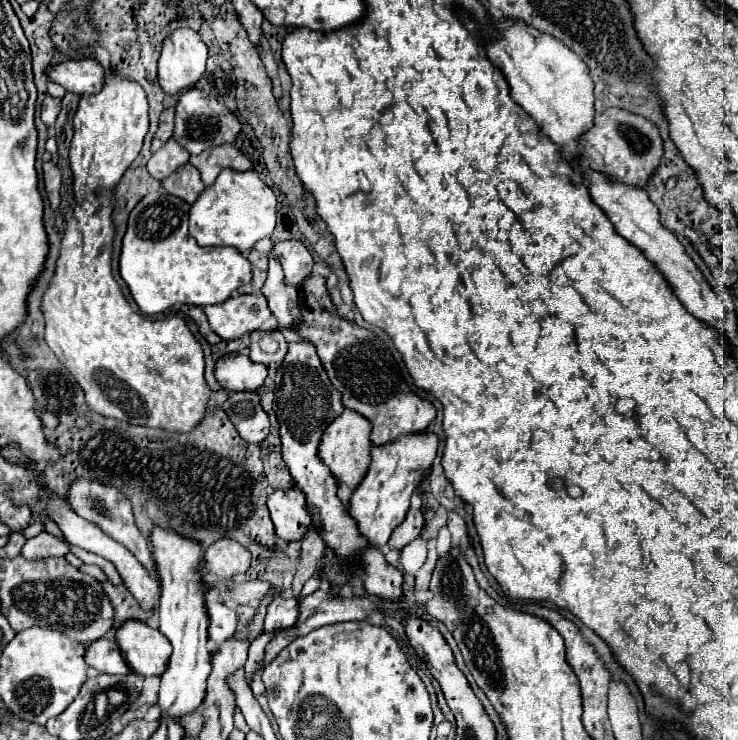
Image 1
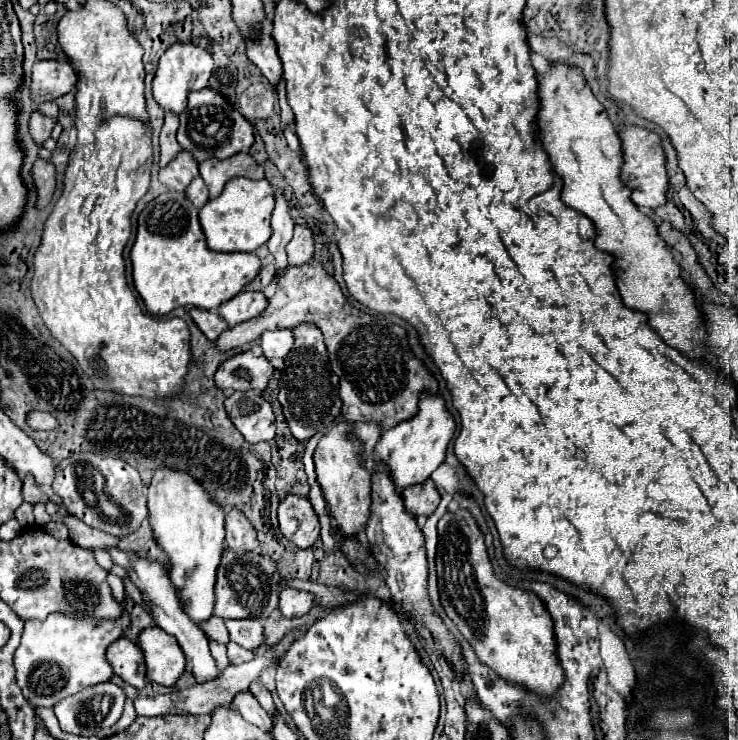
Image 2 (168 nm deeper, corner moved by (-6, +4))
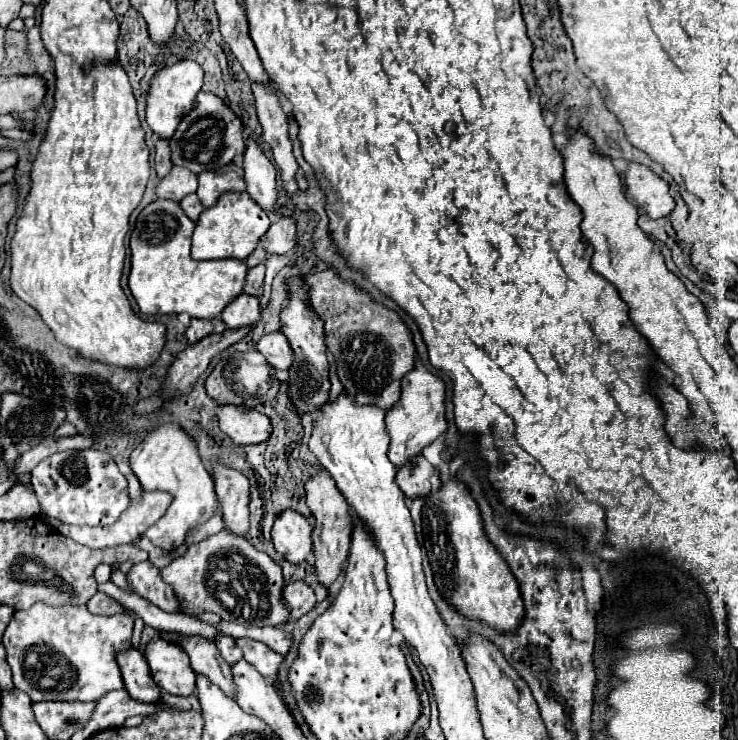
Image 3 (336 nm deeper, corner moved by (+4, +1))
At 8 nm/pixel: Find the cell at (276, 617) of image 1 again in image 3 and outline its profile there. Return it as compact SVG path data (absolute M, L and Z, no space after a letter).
M295 581L283 587L283 603L289 609L289 617L293 621L297 621L299 617L303 617L307 611L311 611L317 603L313 589L303 583L303 581Z

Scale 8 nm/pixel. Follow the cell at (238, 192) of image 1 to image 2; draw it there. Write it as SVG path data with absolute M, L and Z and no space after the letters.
M233 178L227 182L223 194L209 200L199 210L201 228L205 232L205 242L217 252L255 252L271 236L271 212L275 206L273 188L267 180Z

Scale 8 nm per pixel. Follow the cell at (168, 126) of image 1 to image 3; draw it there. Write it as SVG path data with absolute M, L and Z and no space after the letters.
M157 139L155 141L155 171L157 171L157 177L165 177L169 171L171 171L173 163L169 159L169 145L165 139Z

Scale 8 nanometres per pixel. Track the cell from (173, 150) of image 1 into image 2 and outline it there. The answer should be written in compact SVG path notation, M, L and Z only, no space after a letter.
M179 152L177 158L159 170L159 182L175 192L185 192L195 176L199 176L199 164L189 152Z

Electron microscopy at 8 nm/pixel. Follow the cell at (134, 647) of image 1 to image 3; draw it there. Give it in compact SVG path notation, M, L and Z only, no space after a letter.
M155 637L145 647L145 659L159 689L171 695L193 695L195 673L189 667L187 653L179 645Z

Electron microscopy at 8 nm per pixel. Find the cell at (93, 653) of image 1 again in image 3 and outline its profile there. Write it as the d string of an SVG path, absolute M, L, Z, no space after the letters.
M131 647L117 653L117 665L121 669L125 689L133 699L145 703L159 701L159 687L155 687L149 665L139 649Z

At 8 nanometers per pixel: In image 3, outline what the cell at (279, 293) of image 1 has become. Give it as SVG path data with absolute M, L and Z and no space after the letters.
M253 139L247 141L243 169L245 169L247 193L267 213L271 213L277 203L277 181L275 181L277 171L273 167L273 163L269 161L269 157L263 155L263 149Z

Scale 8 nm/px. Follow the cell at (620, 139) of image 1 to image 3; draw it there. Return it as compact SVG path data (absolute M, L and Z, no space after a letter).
M627 163L625 187L635 207L643 209L651 219L665 217L675 207L669 185L645 165Z

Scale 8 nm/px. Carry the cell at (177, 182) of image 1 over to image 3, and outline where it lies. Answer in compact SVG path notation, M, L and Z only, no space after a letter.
M191 193L191 195L183 197L179 203L181 203L181 207L183 207L185 215L187 215L191 221L195 221L195 219L199 217L199 213L203 211L203 205L201 205L201 201L199 201L199 197L197 197L195 193Z

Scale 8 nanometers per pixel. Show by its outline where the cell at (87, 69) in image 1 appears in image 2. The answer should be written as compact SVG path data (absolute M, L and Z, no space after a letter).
M41 60L33 64L31 70L31 98L39 106L41 102L53 102L59 96L67 94L77 84L77 74L71 64Z

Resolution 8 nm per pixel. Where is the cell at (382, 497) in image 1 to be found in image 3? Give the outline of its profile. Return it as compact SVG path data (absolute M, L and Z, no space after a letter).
M417 357L417 363L415 363L415 369L403 377L401 385L403 385L401 399L399 399L399 403L395 407L389 409L389 413L385 417L385 427L387 427L387 433L391 437L389 461L393 461L393 465L397 465L397 469L407 465L413 457L421 455L421 451L427 445L437 441L447 431L445 405L443 405L443 401L445 401L445 385L443 385L441 379L431 375L421 365L419 357Z

